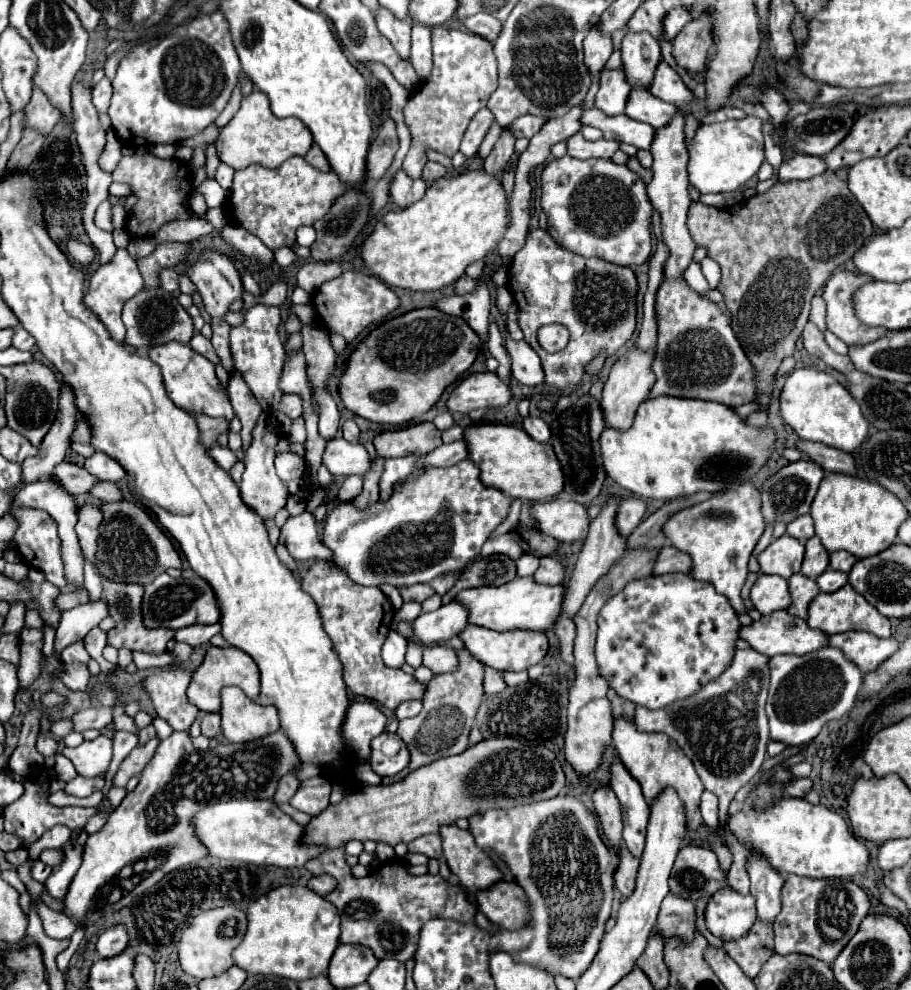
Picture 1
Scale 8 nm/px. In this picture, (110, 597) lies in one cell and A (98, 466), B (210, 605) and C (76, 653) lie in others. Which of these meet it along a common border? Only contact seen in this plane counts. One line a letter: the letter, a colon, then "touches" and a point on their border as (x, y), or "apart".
A: apart
B: touches (142, 615)
C: apart

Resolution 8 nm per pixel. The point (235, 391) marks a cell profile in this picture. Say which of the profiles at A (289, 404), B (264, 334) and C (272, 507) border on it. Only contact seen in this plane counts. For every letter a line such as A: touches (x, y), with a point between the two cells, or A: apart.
A: apart
B: touches (249, 389)
C: touches (251, 434)

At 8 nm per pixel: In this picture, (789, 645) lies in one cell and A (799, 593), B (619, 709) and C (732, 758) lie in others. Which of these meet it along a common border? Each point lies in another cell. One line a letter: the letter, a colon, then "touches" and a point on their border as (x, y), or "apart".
A: touches (795, 616)
B: apart
C: touches (759, 651)

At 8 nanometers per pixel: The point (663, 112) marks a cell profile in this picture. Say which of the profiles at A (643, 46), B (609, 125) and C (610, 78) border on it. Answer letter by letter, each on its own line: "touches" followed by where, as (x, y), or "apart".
A: touches (641, 87)
B: touches (639, 121)
C: touches (627, 100)

